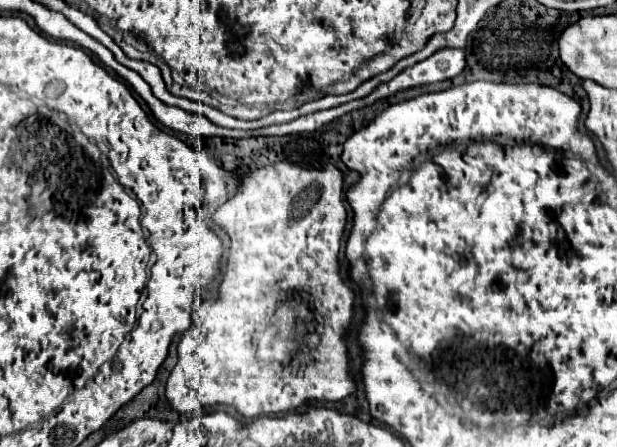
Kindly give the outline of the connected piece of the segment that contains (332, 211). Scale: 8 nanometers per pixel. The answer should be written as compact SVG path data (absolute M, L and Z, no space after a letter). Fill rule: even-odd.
M292 163L268 165L242 179L238 193L230 201L226 201L226 207L220 207L214 213L214 219L226 227L232 239L230 257L232 267L238 269L236 275L246 277L244 281L248 281L250 277L250 283L246 287L220 287L218 299L212 303L204 321L184 331L178 345L178 363L170 371L166 383L166 397L172 409L176 409L178 413L200 415L206 407L234 405L236 411L244 417L260 417L292 411L304 401L338 401L340 397L350 395L354 391L354 385L350 383L348 375L346 347L342 335L344 327L352 319L352 291L342 283L338 275L338 249L346 223L346 209L342 205L342 173L332 165L326 165L320 171L304 169ZM296 291L314 301L314 325L306 329L306 335L320 335L318 347L306 345L306 353L310 353L310 365L306 365L306 369L302 369L302 365L290 365L290 361L284 361L286 353L298 351L280 351L282 347L276 341L274 329L274 323L278 321L278 301L284 301L286 295L292 295Z

